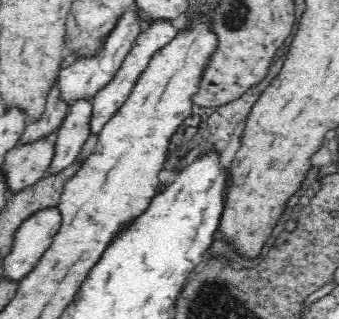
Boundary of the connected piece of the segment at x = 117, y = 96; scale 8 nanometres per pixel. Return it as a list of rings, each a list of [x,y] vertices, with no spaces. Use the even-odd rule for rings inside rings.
[[[159,17],[145,23],[145,26],[137,35],[131,50],[127,53],[122,65],[119,67],[119,70],[110,80],[111,82],[107,82],[107,86],[92,96],[93,110],[91,114],[91,133],[99,133],[103,128],[103,125],[105,125],[108,120],[111,120],[111,117],[129,98],[129,95],[137,85],[139,78],[141,78],[141,74],[147,70],[151,58],[154,58],[155,54],[157,54],[159,50],[163,50],[167,44],[171,44],[171,42],[175,40],[177,34],[179,34],[179,29],[173,26],[171,19]]]

